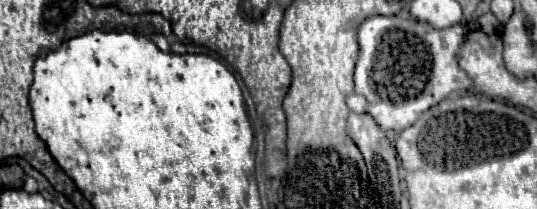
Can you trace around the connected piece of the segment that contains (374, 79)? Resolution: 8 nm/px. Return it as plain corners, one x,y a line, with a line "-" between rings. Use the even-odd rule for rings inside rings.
371,16
359,26
359,60
355,68
355,92
363,94
369,102
367,112
375,118
375,122
383,130
401,132
415,124
415,120
449,94
467,92
471,80
467,72
459,68
459,48
467,30
463,26
451,26
443,30
435,30
425,22
415,18
399,18
399,16

